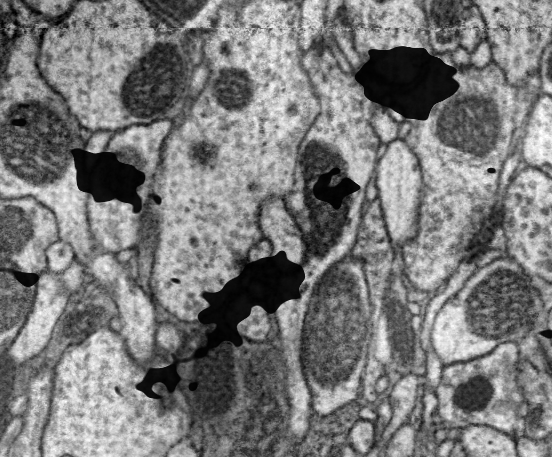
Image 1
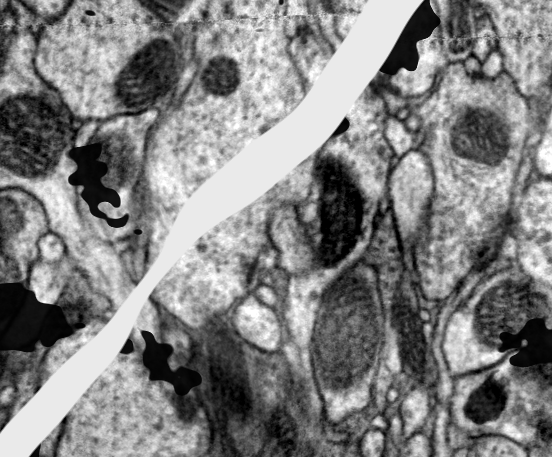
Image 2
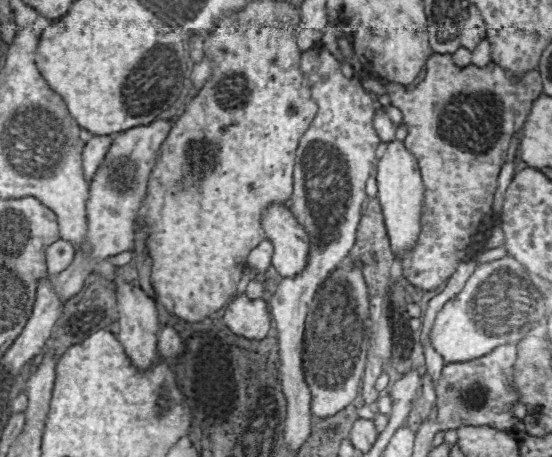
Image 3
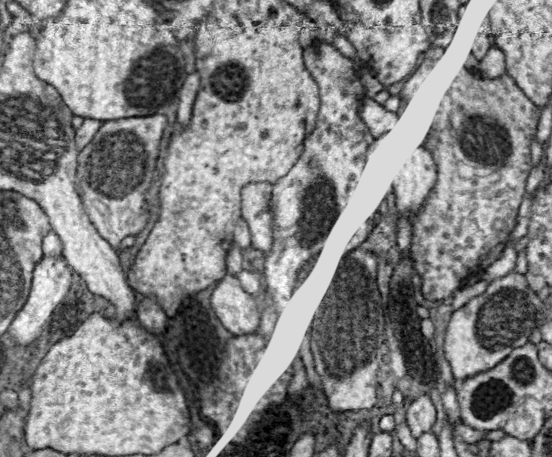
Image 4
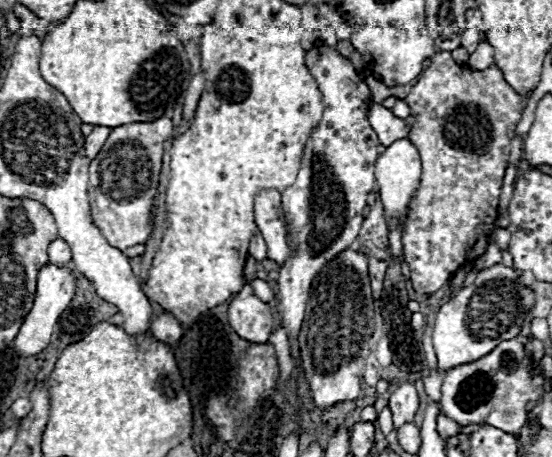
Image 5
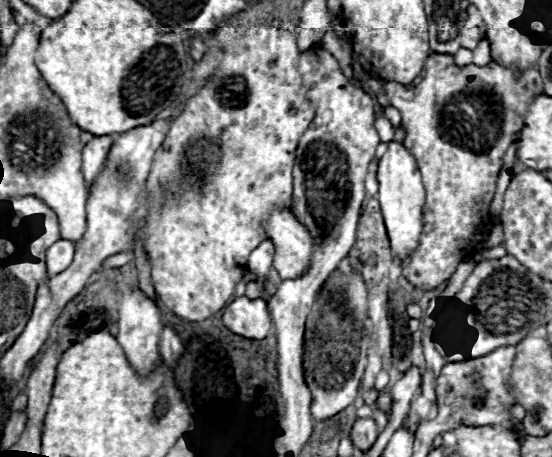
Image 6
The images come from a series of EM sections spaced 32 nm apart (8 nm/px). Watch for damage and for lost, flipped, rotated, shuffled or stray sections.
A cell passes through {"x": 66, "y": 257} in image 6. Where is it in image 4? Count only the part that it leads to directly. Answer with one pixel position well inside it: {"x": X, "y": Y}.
{"x": 51, "y": 245}

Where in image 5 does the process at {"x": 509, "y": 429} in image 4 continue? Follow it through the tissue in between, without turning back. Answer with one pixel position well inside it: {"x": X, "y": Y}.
{"x": 495, "y": 390}

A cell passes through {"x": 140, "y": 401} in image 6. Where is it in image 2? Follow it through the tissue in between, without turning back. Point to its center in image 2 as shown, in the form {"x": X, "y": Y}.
{"x": 126, "y": 420}

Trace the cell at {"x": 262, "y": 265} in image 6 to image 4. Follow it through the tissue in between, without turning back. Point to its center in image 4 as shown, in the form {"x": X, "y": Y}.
{"x": 241, "y": 233}

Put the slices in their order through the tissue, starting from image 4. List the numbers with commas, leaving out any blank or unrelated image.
4, 5, 2, 1, 3, 6

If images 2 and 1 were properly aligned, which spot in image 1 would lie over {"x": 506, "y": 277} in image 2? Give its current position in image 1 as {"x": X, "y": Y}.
{"x": 497, "y": 270}

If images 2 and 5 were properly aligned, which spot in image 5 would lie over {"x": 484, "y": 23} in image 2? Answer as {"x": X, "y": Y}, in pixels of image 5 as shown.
{"x": 473, "y": 14}

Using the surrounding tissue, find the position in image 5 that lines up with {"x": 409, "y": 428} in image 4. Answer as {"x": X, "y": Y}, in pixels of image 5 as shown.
{"x": 391, "y": 418}

